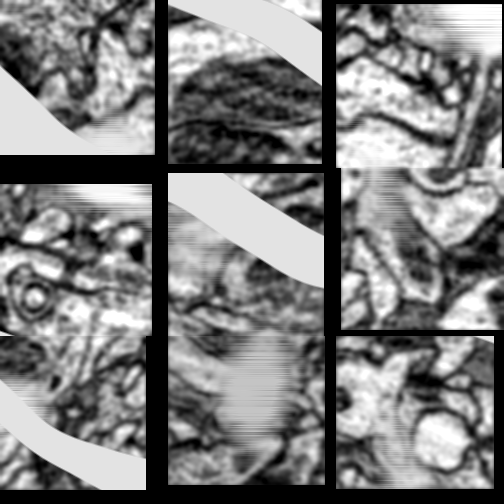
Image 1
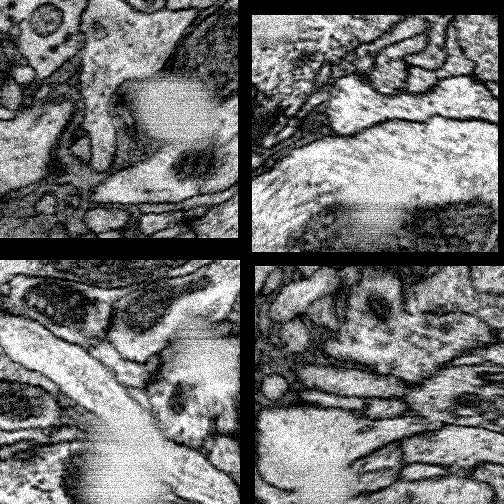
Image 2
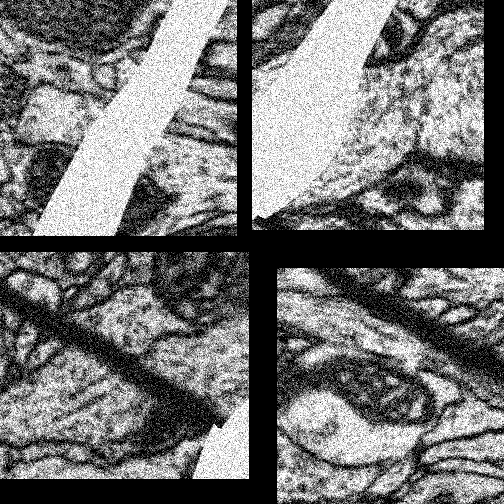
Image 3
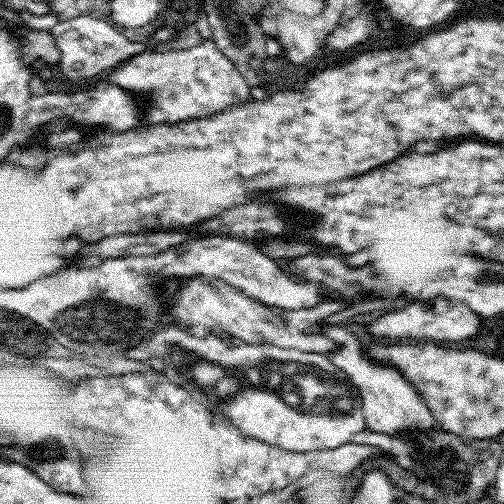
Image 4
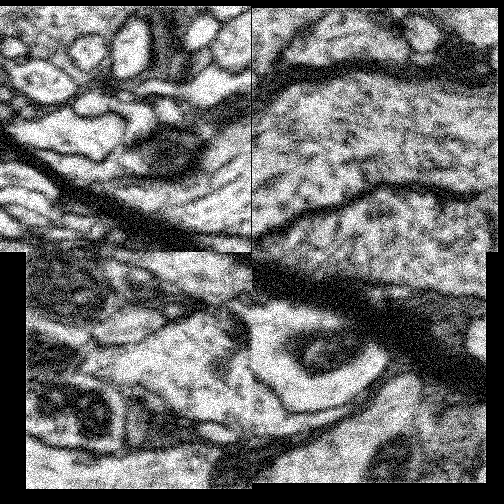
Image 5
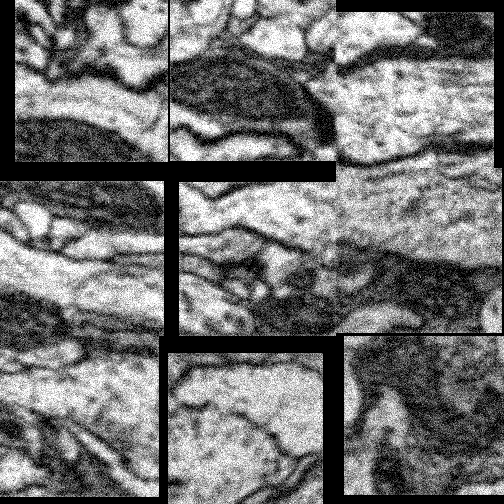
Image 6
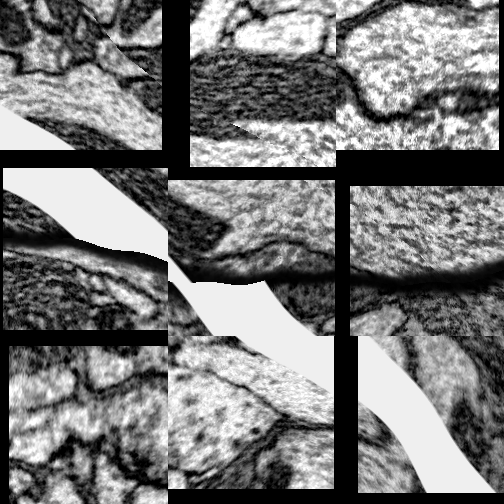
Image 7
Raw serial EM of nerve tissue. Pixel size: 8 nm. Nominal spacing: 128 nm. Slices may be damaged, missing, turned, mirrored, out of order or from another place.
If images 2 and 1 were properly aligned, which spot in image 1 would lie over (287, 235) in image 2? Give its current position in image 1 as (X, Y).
(190, 89)

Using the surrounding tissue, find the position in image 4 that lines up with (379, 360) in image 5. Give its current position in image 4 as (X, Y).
(357, 413)

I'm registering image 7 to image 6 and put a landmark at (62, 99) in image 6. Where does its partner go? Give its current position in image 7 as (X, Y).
(74, 108)

